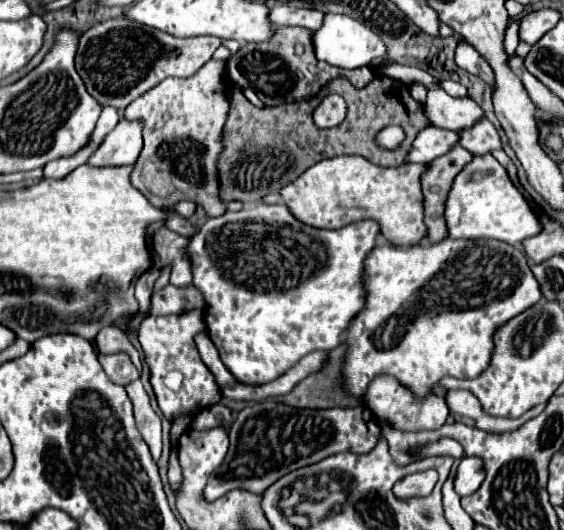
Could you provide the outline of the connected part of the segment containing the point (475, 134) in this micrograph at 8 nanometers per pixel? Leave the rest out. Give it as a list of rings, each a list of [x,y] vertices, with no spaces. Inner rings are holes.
[[[481,118],[477,124],[473,124],[467,130],[459,130],[457,134],[459,134],[459,144],[471,154],[487,154],[495,148],[501,148],[499,134],[487,118]]]

